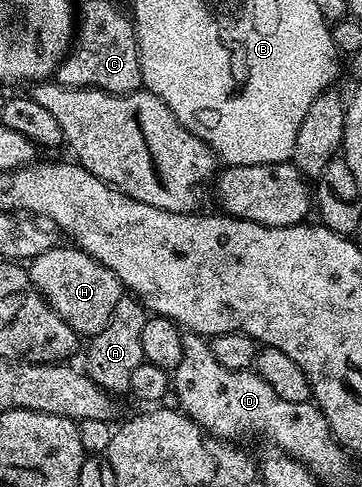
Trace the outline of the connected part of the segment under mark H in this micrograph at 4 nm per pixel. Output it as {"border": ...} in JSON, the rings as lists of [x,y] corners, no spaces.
{"border":[[[56,246],[37,254],[29,262],[31,281],[45,299],[47,305],[59,315],[80,337],[92,338],[104,330],[113,318],[113,310],[119,299],[125,295],[125,289],[119,283],[117,274],[89,254],[74,246]]]}

